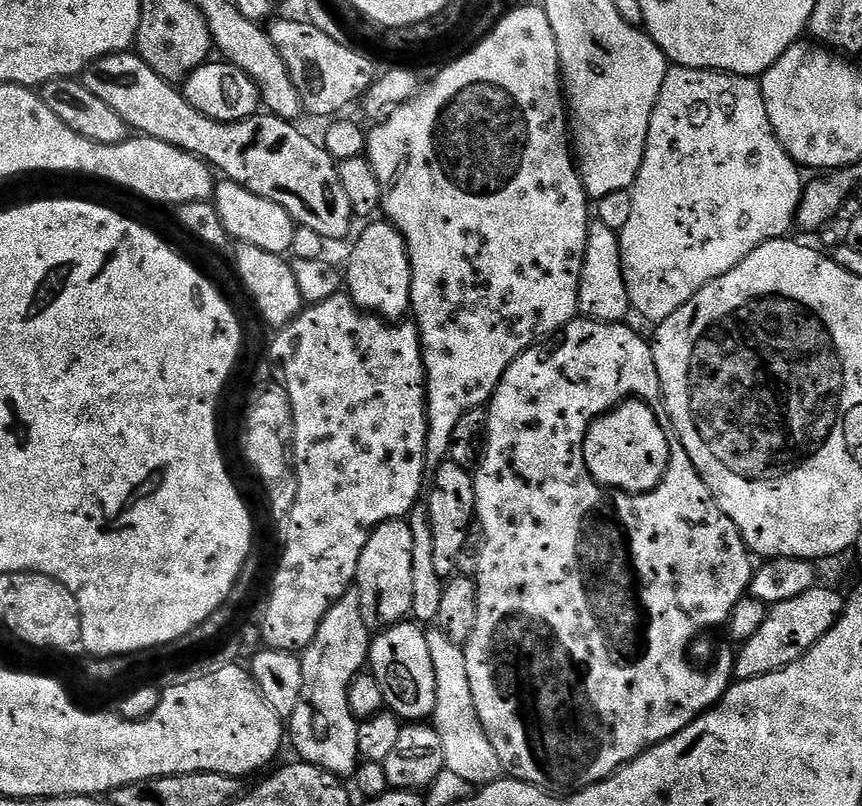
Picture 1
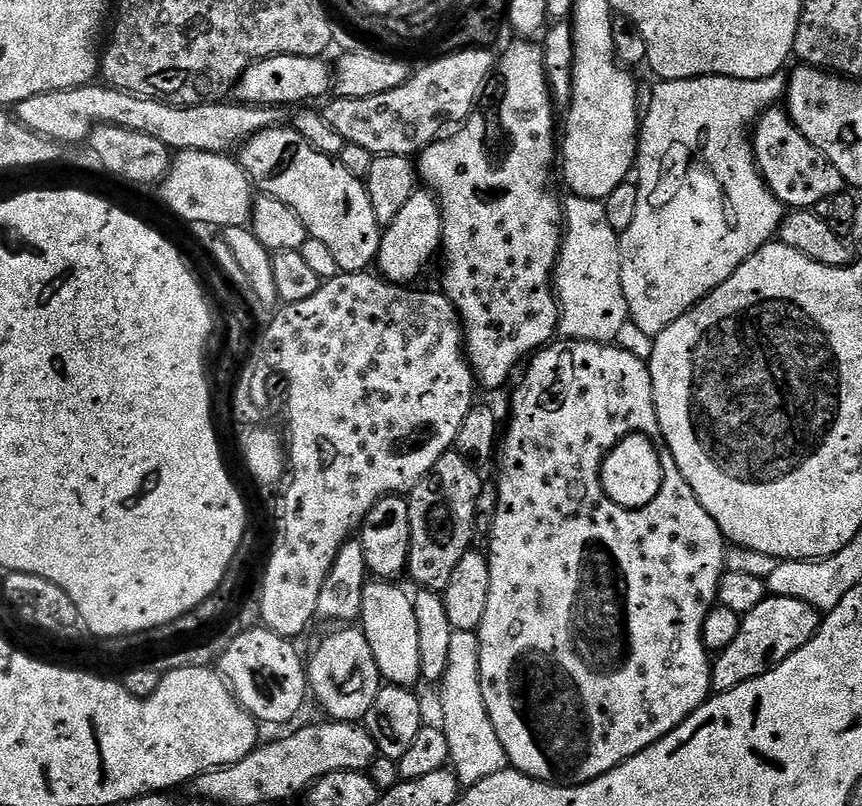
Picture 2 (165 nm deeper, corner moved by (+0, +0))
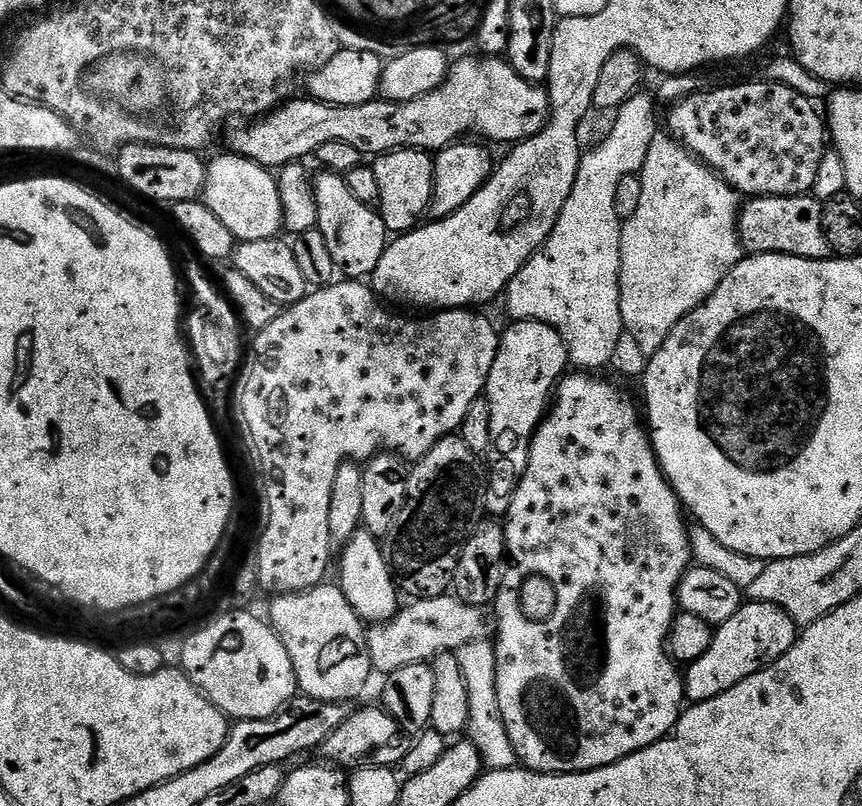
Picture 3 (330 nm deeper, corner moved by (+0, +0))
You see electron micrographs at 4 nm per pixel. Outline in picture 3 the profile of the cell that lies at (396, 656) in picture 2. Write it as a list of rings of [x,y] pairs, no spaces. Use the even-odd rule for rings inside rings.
[[[363,530],[356,532],[339,553],[338,564],[339,560],[340,580],[338,579],[338,586],[350,602],[350,606],[360,615],[361,620],[383,622],[396,615],[402,600],[398,595],[392,569],[389,568],[388,560],[384,557],[381,541],[377,537]]]

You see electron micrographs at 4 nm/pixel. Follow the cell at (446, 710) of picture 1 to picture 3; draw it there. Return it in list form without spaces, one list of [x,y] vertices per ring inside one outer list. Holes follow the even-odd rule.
[[[481,638],[456,649],[458,666],[462,666],[462,678],[466,678],[466,694],[470,694],[470,718],[466,729],[467,739],[480,751],[485,769],[497,772],[517,767],[516,751],[506,734],[506,722],[502,710],[498,710],[496,689],[496,650],[487,639]]]

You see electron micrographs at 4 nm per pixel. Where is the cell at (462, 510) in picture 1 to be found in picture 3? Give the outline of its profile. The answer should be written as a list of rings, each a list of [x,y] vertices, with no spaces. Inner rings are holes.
[[[459,434],[444,436],[423,458],[411,465],[408,473],[408,497],[402,514],[392,523],[388,535],[383,537],[382,551],[392,569],[396,587],[405,597],[429,600],[445,595],[452,588],[452,579],[458,570],[458,558],[472,535],[474,525],[482,516],[482,481],[486,472],[481,457],[466,446]]]

